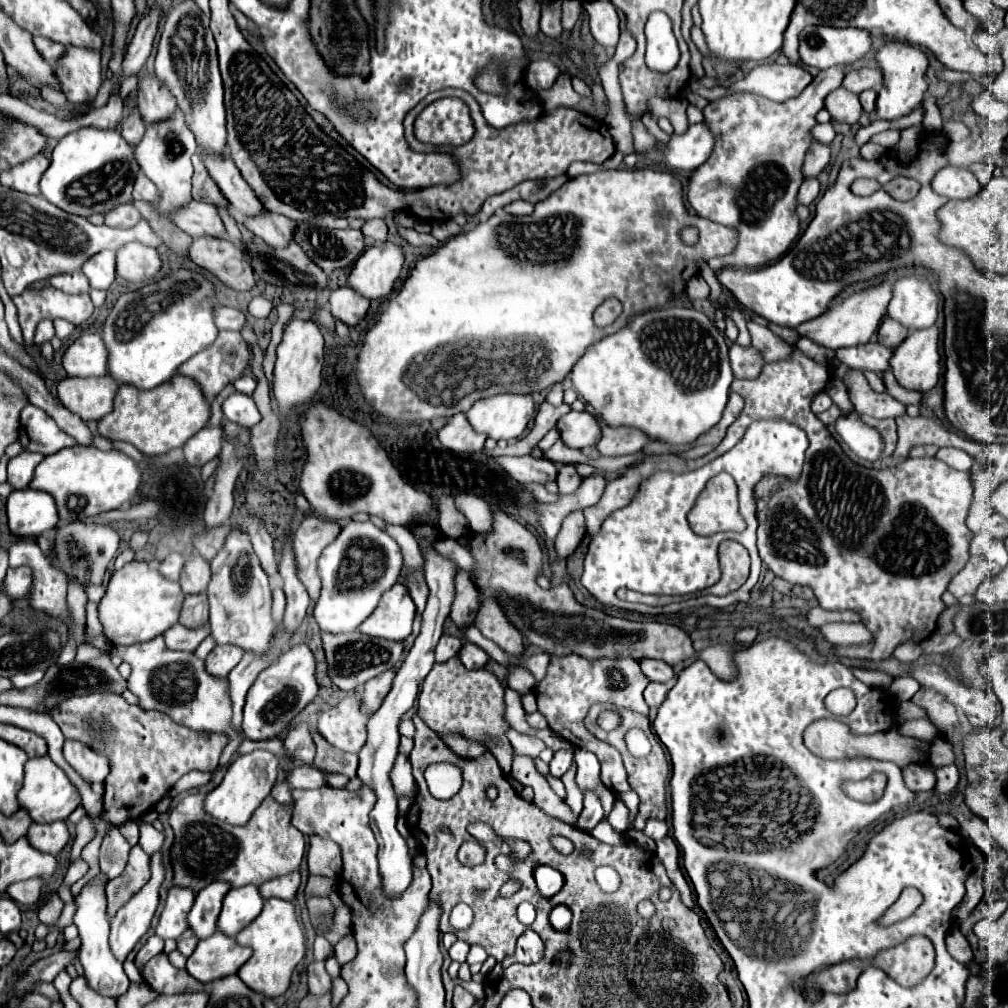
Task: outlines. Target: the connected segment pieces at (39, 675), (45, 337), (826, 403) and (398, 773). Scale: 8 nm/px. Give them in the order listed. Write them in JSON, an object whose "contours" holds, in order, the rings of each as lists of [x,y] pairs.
{"contours":[[[[27,671],[27,673],[19,673],[11,677],[11,683],[15,689],[25,689],[31,687],[35,683],[39,683],[43,679],[43,671]]],[[[41,321],[39,325],[37,325],[37,331],[35,331],[35,345],[43,345],[43,343],[47,343],[47,341],[51,341],[53,339],[53,335],[55,335],[55,331],[53,331],[53,321]]],[[[825,393],[817,395],[817,397],[813,399],[813,405],[811,405],[811,409],[813,409],[813,413],[815,413],[815,415],[823,413],[823,411],[825,411],[825,409],[829,409],[829,407],[831,407],[831,397],[829,397],[829,395],[825,395]]],[[[397,755],[395,765],[391,769],[391,781],[397,797],[413,797],[415,795],[415,779],[411,773],[411,763],[405,755]]]]}

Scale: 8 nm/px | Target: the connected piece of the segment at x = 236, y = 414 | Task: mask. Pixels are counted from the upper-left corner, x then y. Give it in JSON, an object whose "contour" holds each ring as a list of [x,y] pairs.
{"contour":[[[233,393],[223,401],[223,415],[227,421],[233,421],[247,429],[261,421],[261,415],[257,411],[253,397],[247,397],[243,393]]]}

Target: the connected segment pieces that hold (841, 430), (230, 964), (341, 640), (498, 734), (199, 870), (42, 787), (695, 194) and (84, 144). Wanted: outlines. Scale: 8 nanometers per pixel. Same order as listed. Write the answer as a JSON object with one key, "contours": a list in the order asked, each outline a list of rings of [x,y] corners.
{"contours":[[[[853,411],[849,415],[841,415],[834,427],[857,457],[861,457],[865,461],[881,459],[881,453],[885,447],[883,439],[877,429],[873,429],[871,425],[861,421],[859,413]]],[[[217,931],[197,943],[197,949],[187,959],[187,973],[201,983],[209,983],[237,973],[251,955],[251,947],[243,947],[233,937]]],[[[321,633],[321,639],[323,639],[325,655],[327,655],[327,665],[329,665],[327,673],[329,673],[331,681],[343,691],[355,689],[355,687],[367,683],[369,679],[377,677],[379,673],[393,669],[403,653],[403,643],[367,637],[367,635],[359,635],[359,633],[343,633],[343,635]]],[[[457,657],[441,665],[435,663],[421,685],[417,715],[435,733],[463,735],[463,739],[483,743],[495,755],[501,769],[509,775],[513,763],[513,747],[507,739],[511,725],[505,719],[505,687],[487,669],[467,671]]],[[[189,793],[179,799],[179,803],[169,811],[169,825],[175,833],[169,857],[171,857],[171,867],[173,867],[173,885],[177,887],[187,887],[191,891],[201,891],[209,883],[215,881],[225,881],[231,887],[241,887],[241,885],[261,885],[277,875],[295,871],[305,855],[305,835],[293,827],[291,817],[293,817],[293,807],[277,803],[273,797],[267,797],[251,815],[247,825],[237,827],[237,825],[227,825],[203,811],[203,799],[205,793]]],[[[49,755],[45,757],[35,757],[29,759],[25,765],[25,781],[19,791],[19,803],[25,807],[35,823],[53,823],[53,821],[65,821],[79,805],[81,805],[81,795],[73,781],[65,775],[61,767],[57,767]]],[[[831,67],[821,71],[813,83],[795,99],[787,103],[773,103],[757,95],[737,93],[715,103],[709,103],[703,109],[705,123],[715,133],[715,149],[711,157],[693,171],[687,185],[687,201],[699,217],[709,221],[735,227],[739,231],[739,245],[731,255],[713,257],[707,263],[719,271],[723,267],[761,267],[771,261],[777,261],[789,245],[799,235],[799,215],[797,215],[797,191],[803,183],[803,159],[813,143],[811,129],[817,125],[815,115],[823,109],[823,101],[829,91],[837,89],[845,77],[845,67]]],[[[81,127],[67,133],[51,153],[51,165],[41,177],[43,197],[67,213],[89,217],[93,213],[107,213],[131,201],[131,191],[139,163],[135,149],[129,145],[119,129]]]]}

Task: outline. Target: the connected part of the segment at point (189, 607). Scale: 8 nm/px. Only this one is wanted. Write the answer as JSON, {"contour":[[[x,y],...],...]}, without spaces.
{"contour":[[[205,593],[185,597],[179,623],[189,629],[203,627],[207,623],[207,595]]]}

